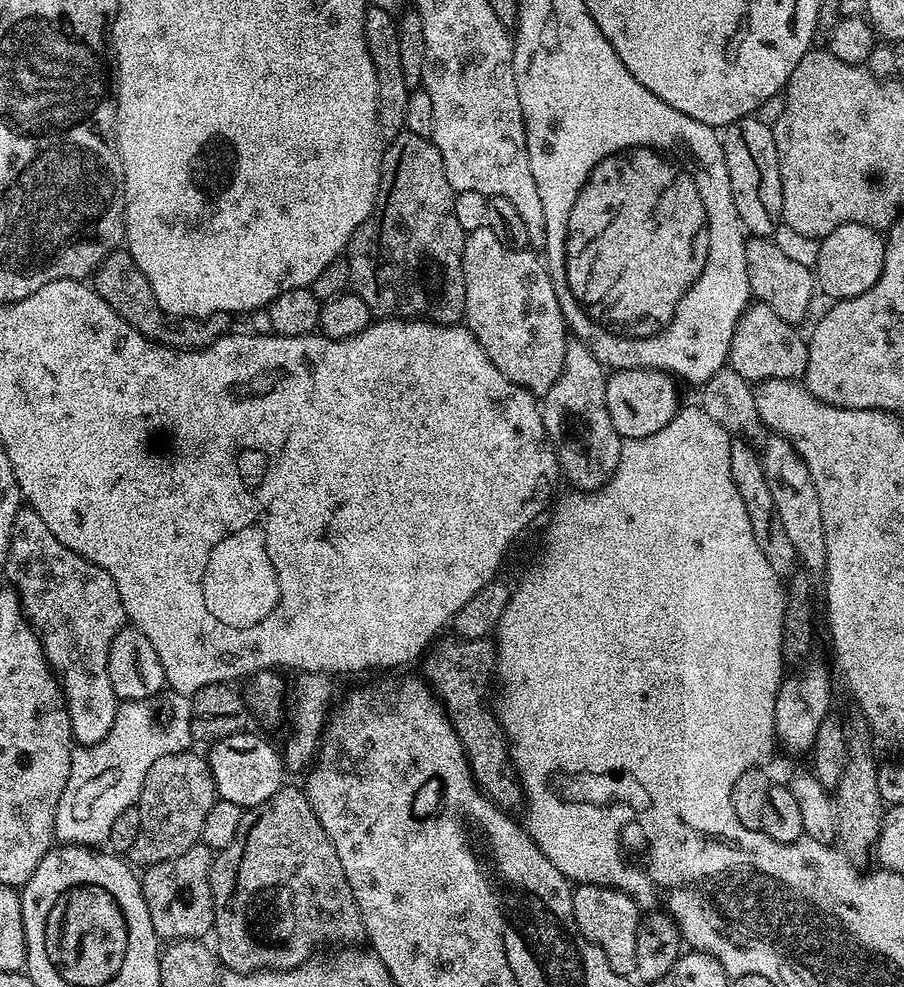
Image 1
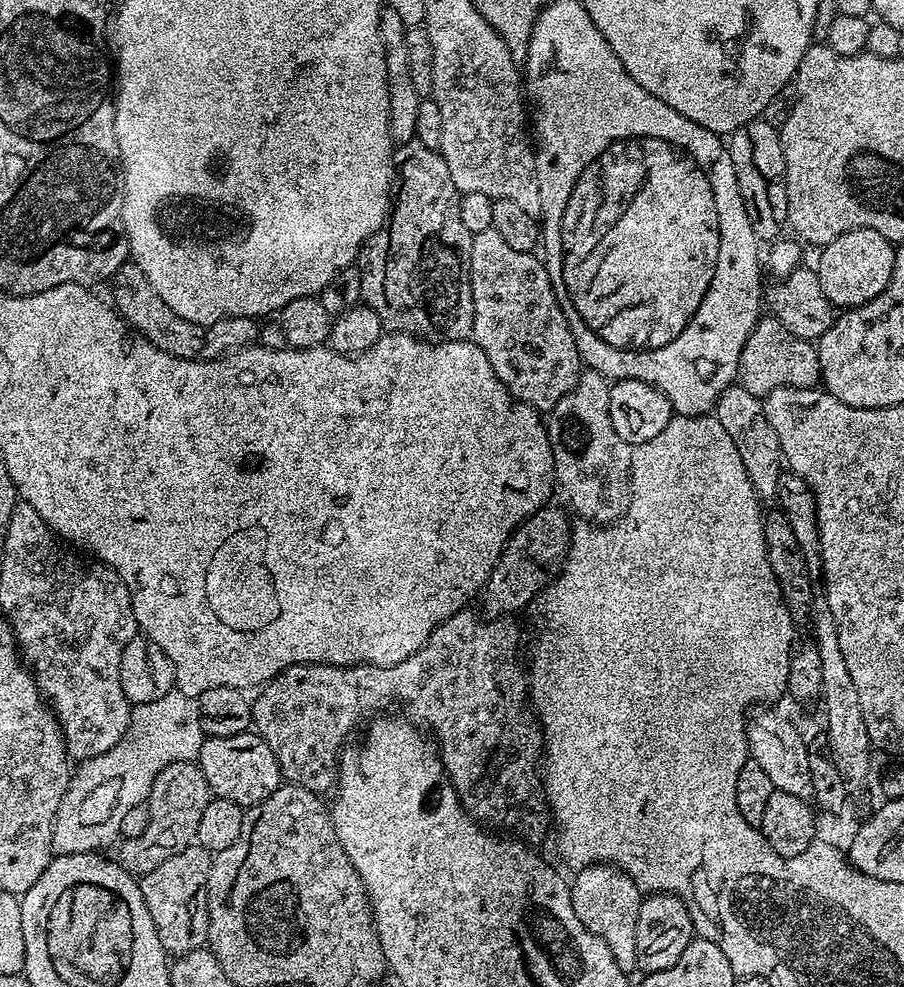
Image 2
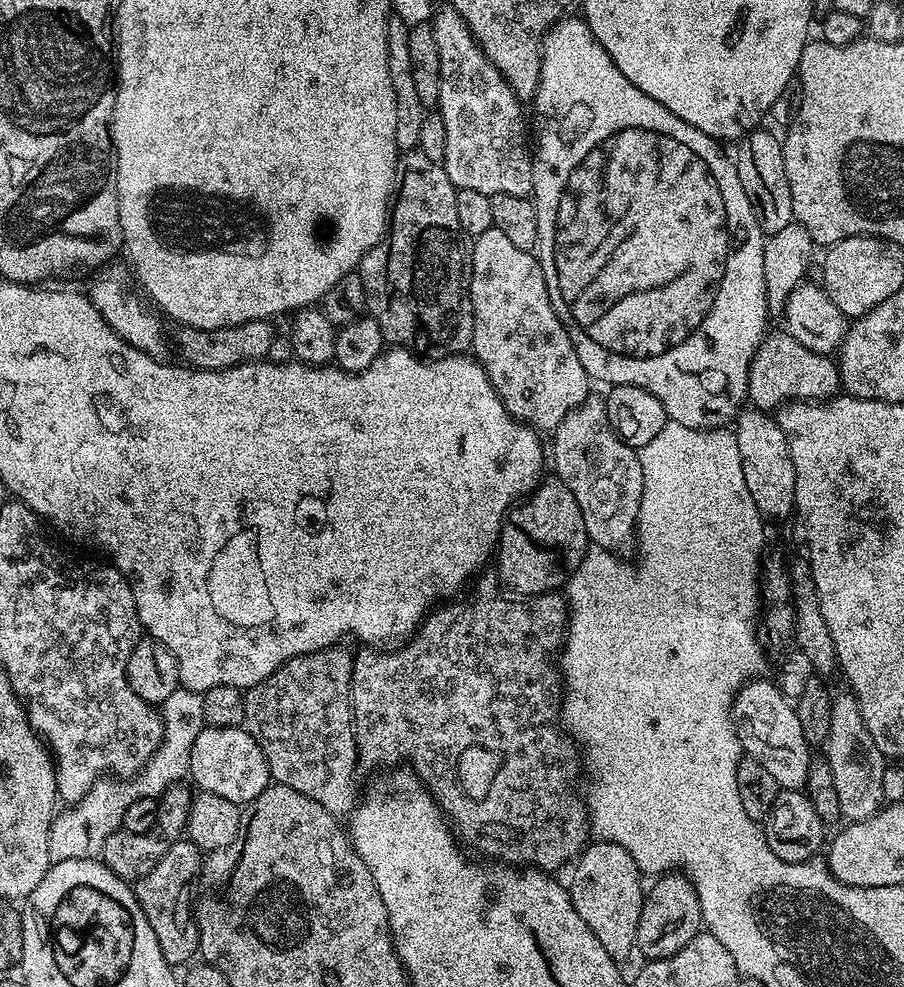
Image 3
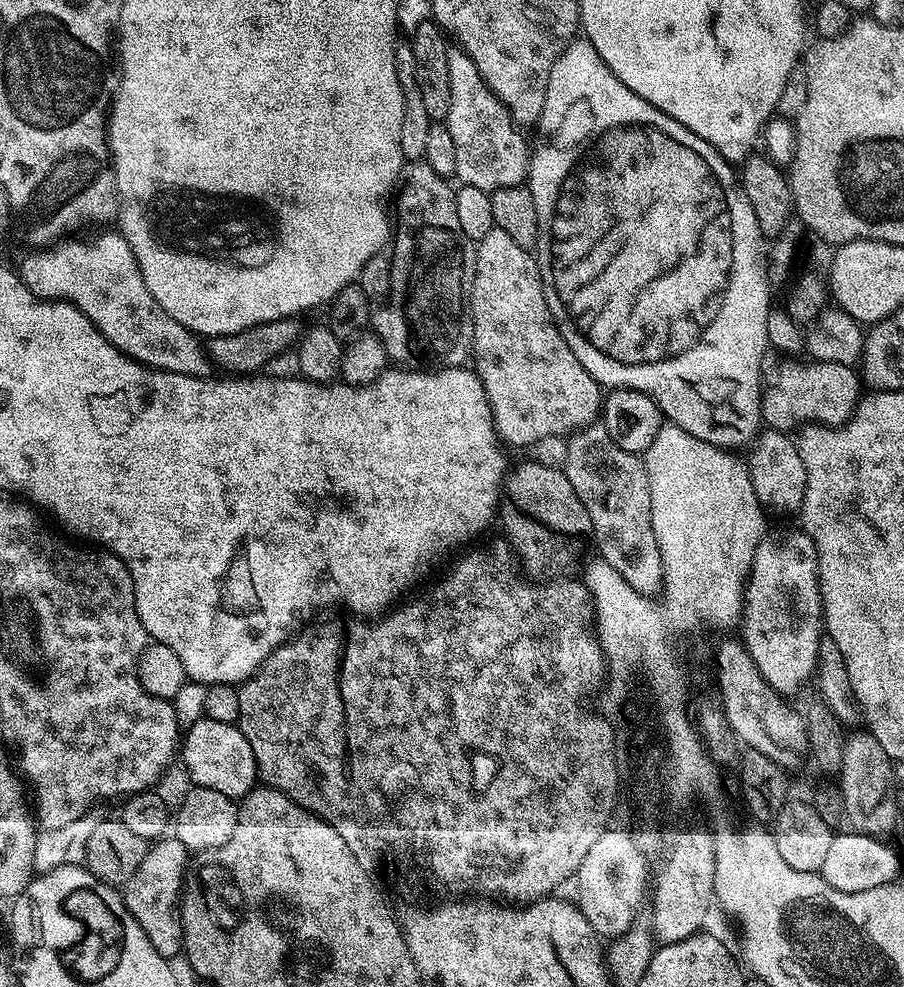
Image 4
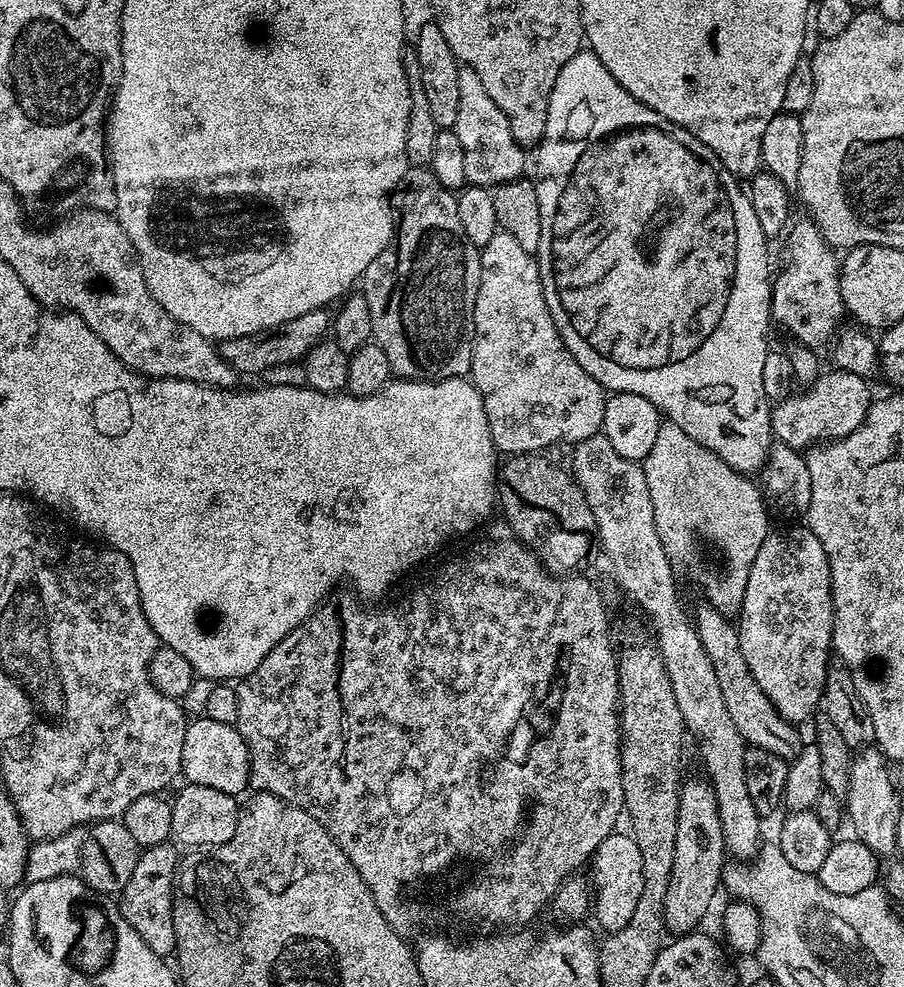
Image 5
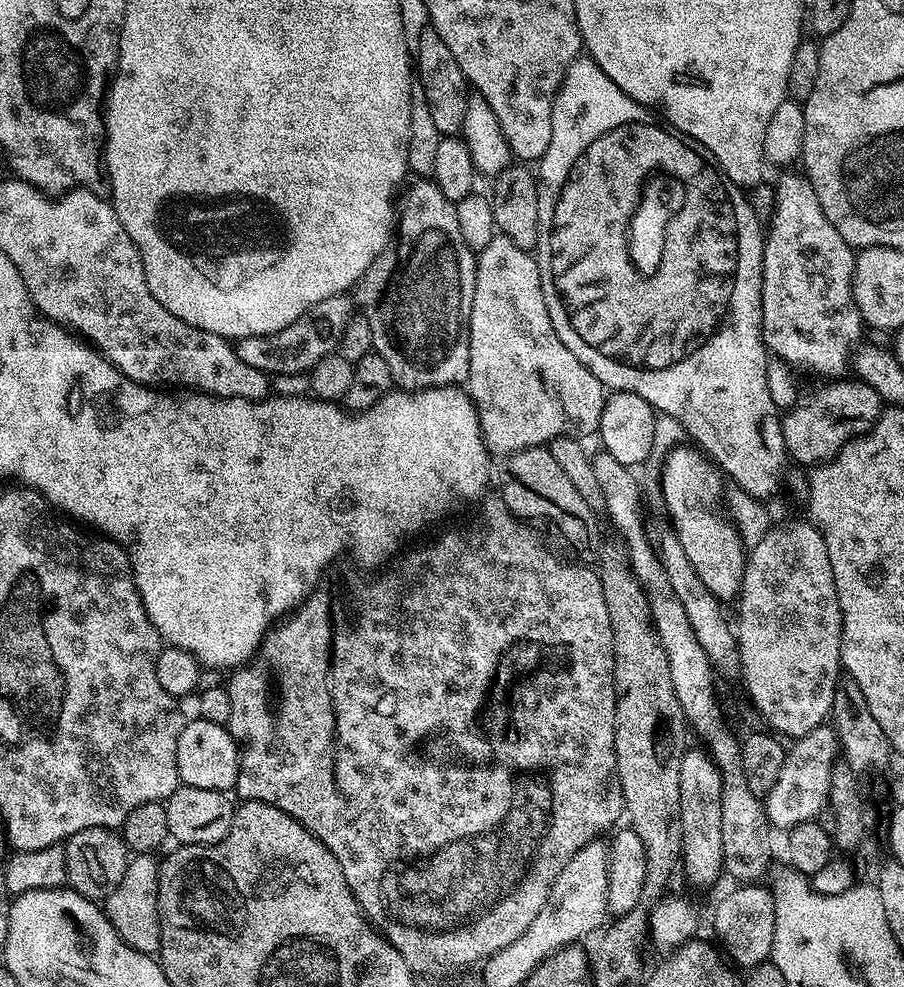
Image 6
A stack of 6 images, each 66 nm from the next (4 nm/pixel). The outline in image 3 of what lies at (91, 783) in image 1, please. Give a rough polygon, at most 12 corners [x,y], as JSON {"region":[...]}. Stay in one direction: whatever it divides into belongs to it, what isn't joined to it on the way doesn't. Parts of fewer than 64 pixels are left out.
{"region":[[183,686],[159,709],[164,737],[131,778],[101,778],[48,826],[53,862],[99,857],[126,806],[188,776],[205,728]]}

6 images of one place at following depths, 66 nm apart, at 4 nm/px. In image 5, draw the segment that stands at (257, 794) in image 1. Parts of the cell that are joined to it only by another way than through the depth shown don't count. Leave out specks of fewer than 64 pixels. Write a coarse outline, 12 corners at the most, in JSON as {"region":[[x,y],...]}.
{"region":[[233,725],[184,730],[183,779],[239,797],[248,743]]}

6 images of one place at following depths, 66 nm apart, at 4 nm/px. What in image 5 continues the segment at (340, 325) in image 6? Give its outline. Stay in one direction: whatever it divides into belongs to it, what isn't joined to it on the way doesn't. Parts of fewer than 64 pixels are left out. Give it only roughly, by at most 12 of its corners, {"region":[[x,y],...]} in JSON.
{"region":[[310,310],[269,332],[219,341],[241,377],[294,364],[325,339],[330,316]]}

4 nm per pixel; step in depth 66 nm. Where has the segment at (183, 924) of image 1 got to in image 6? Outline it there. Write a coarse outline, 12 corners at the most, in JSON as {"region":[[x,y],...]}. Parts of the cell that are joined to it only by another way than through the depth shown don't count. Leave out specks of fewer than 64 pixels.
{"region":[[128,861],[103,901],[134,950],[160,951],[160,864]]}

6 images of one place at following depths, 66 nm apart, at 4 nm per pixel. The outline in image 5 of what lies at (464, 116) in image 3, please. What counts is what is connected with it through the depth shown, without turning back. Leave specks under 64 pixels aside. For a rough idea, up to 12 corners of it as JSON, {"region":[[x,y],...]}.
{"region":[[474,70],[458,74],[469,185],[521,179],[525,149]]}

